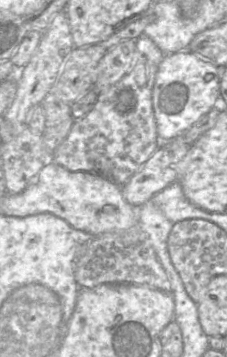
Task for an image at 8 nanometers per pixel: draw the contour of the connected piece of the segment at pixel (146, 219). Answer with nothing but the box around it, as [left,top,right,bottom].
[137,201,175,281]

